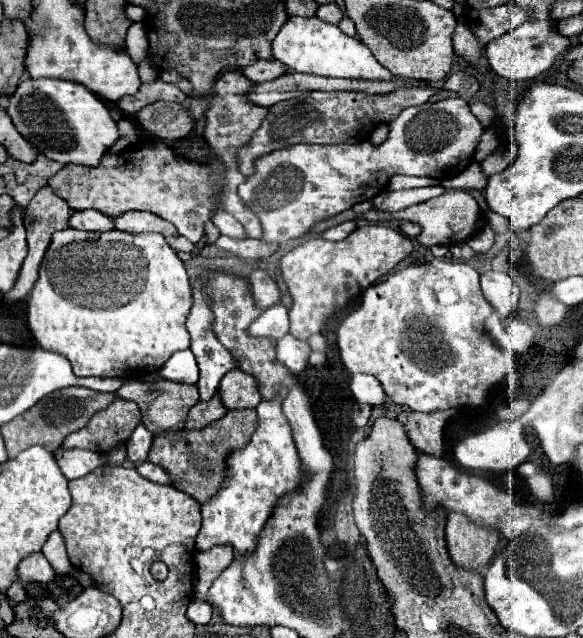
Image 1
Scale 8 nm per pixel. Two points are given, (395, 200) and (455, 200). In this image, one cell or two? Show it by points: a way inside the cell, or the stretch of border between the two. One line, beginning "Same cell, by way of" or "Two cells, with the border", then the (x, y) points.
Two cells, with the border (381, 212), (398, 212), (412, 205), (428, 201), (428, 199), (444, 195), (444, 193), (447, 193), (447, 190)

